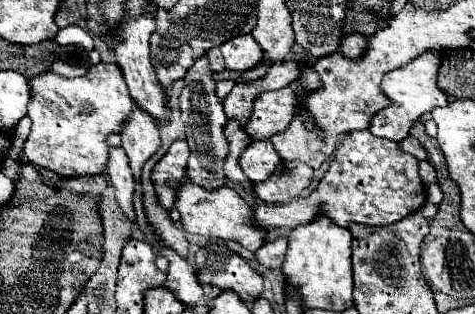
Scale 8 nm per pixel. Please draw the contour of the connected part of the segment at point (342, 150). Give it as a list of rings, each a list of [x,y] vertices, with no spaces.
[[[362,129],[348,133],[346,139],[338,145],[330,169],[308,199],[294,199],[286,205],[258,203],[252,207],[252,215],[254,225],[266,231],[274,227],[292,229],[300,223],[308,223],[320,211],[324,211],[342,227],[348,227],[350,223],[392,225],[418,211],[424,201],[426,193],[418,177],[418,161],[414,161],[414,157],[408,153],[402,153],[396,141],[374,137],[368,129]]]

